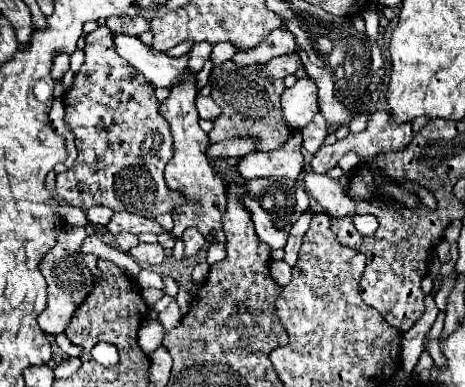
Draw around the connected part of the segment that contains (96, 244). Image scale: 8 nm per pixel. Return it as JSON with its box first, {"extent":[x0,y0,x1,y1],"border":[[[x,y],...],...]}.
{"extent":[81,235,141,277],"border":[[[87,235],[87,239],[81,243],[81,253],[93,253],[93,255],[99,255],[103,259],[109,259],[109,261],[115,261],[115,263],[123,263],[125,265],[125,271],[133,273],[133,277],[137,277],[137,273],[141,271],[139,263],[135,263],[135,259],[131,259],[127,253],[115,249],[115,247],[109,247],[105,245],[97,235]]]}

